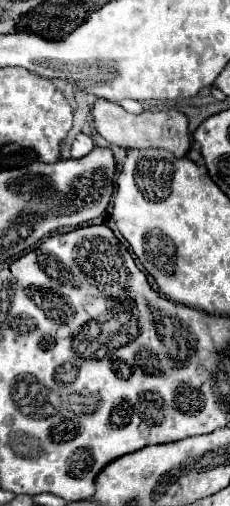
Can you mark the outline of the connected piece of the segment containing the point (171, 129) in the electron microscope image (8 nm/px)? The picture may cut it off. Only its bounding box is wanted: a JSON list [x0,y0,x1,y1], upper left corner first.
[93,99,191,157]

